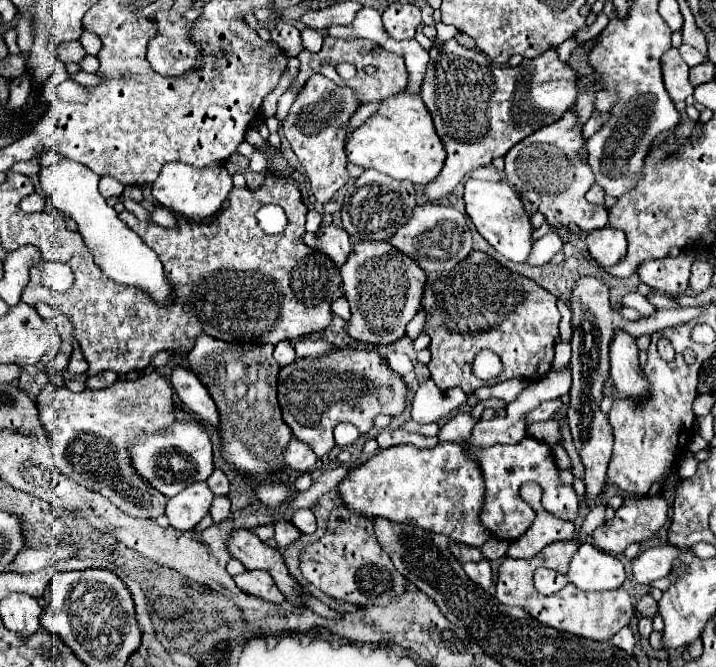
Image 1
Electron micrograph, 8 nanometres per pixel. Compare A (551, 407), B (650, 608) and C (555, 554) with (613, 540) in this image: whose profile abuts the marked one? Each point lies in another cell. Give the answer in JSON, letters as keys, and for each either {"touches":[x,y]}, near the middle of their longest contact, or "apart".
{"A":"apart","B":"apart","C":"apart"}

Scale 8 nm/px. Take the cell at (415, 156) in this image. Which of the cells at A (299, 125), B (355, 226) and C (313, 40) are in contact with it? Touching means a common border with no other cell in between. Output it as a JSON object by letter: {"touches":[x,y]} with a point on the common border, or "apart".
{"A":{"touches":[345,151]},"B":{"touches":[391,177]},"C":"apart"}

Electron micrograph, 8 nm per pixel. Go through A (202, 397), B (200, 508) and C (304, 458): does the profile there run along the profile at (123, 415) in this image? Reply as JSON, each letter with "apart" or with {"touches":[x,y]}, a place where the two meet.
{"A":{"touches":[171,386]},"B":{"touches":[165,506]},"C":"apart"}

